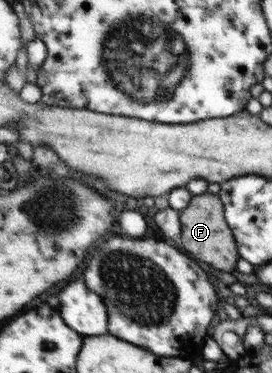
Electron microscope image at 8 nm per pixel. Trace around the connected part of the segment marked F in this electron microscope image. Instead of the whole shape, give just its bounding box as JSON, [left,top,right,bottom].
[178,194,238,271]

